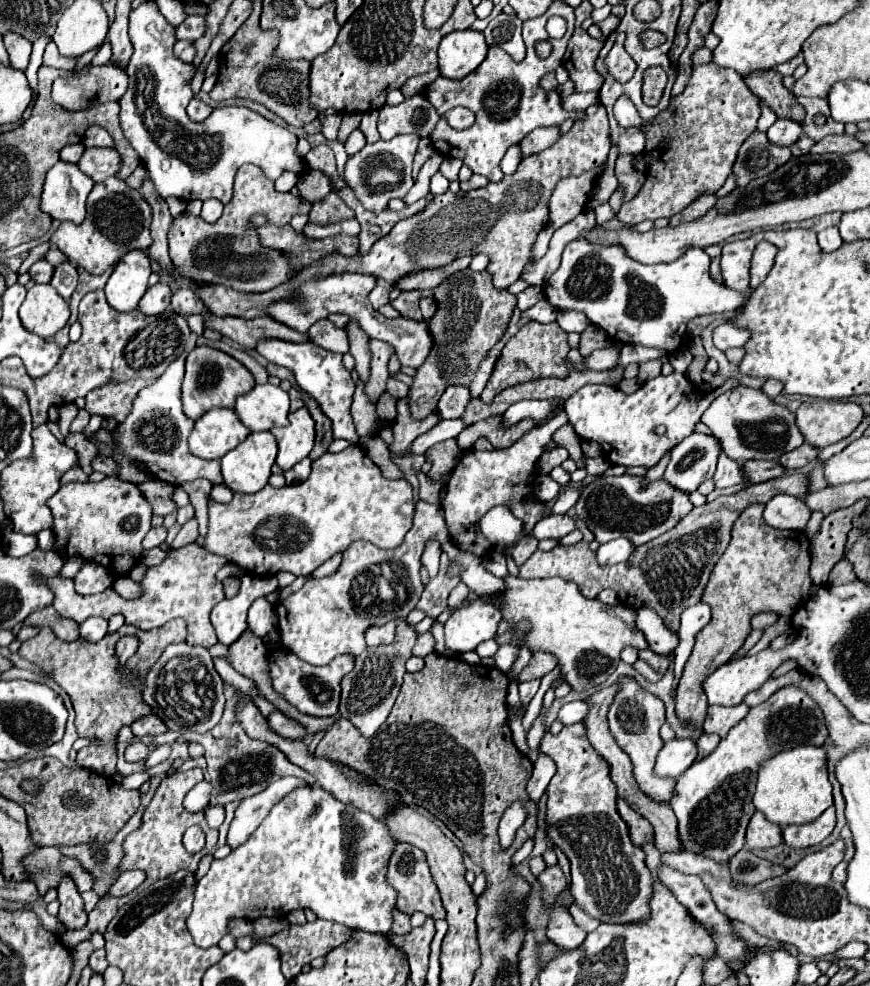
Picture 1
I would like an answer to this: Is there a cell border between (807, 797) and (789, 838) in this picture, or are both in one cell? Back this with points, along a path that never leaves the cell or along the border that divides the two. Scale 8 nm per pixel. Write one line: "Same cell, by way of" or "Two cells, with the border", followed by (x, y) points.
Two cells, with the border (783, 829), (786, 828), (786, 826), (802, 825), (814, 822), (814, 820), (817, 820), (822, 815), (822, 812), (824, 812), (824, 810), (833, 807)

